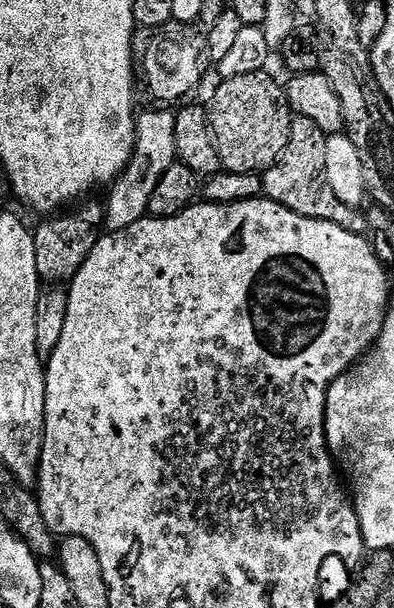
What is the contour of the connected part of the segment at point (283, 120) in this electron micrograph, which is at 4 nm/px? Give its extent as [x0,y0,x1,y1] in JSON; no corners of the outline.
[207,70,294,173]

